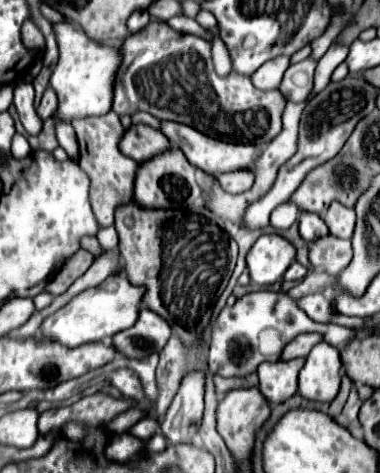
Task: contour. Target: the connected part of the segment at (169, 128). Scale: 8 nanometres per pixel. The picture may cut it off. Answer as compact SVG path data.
M162 122L162 134L178 144L188 162L206 174L252 168L254 146L220 142L178 122Z

